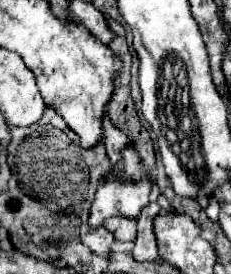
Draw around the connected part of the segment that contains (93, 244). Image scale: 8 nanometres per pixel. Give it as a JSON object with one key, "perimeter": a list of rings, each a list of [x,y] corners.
{"perimeter":[[[107,230],[107,234],[81,234],[81,242],[93,252],[93,254],[97,254],[97,256],[105,256],[105,258],[109,258],[109,254],[111,254],[111,244],[115,242],[115,236]]]}

